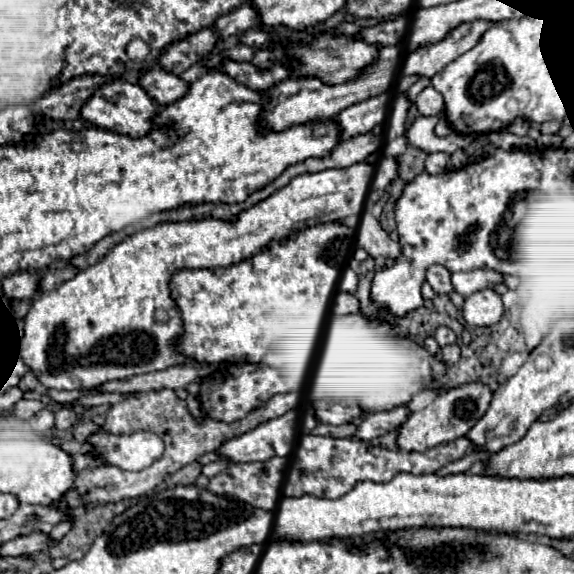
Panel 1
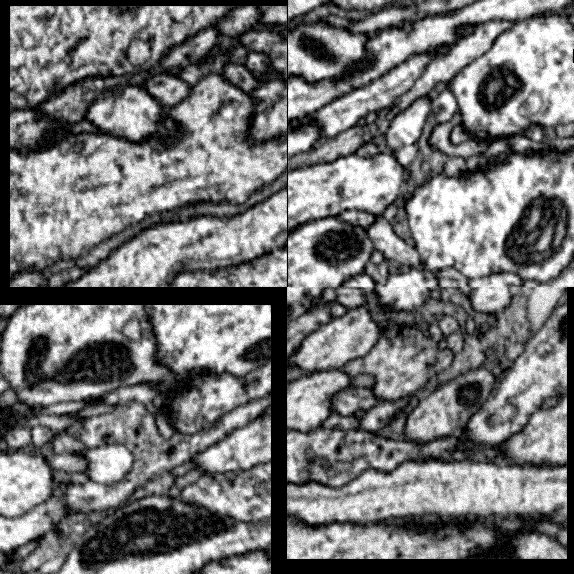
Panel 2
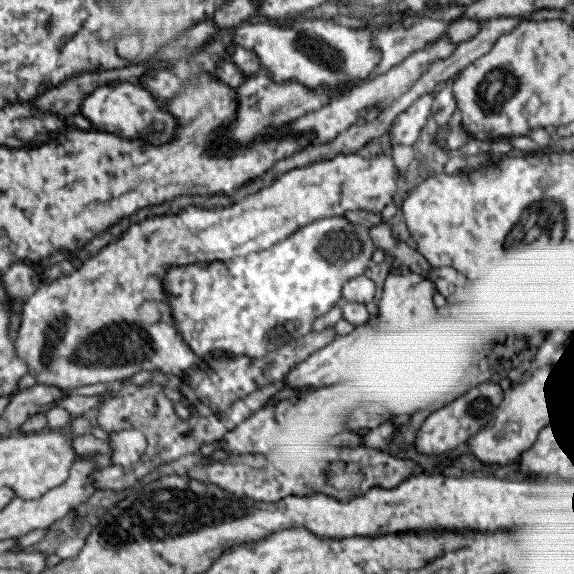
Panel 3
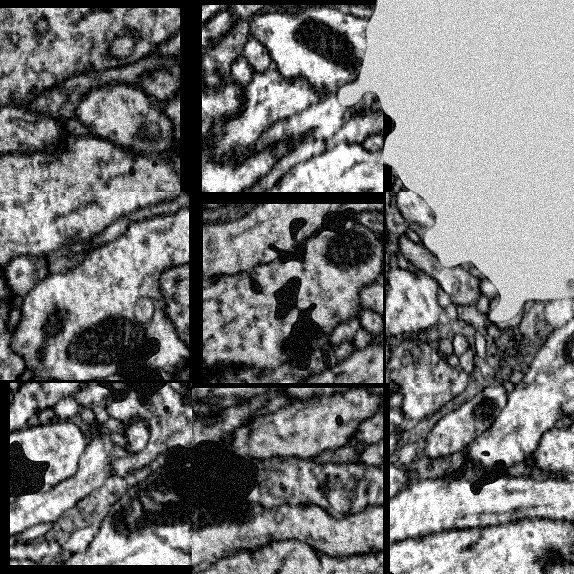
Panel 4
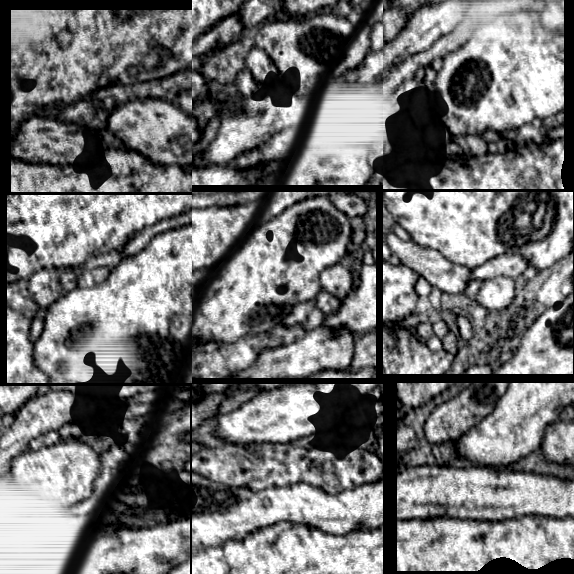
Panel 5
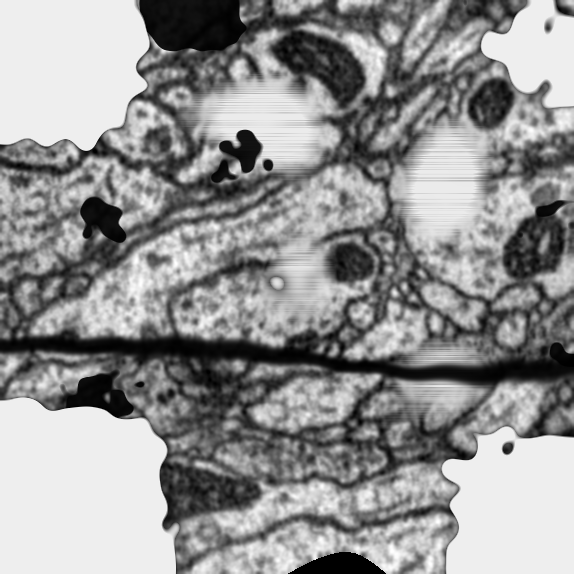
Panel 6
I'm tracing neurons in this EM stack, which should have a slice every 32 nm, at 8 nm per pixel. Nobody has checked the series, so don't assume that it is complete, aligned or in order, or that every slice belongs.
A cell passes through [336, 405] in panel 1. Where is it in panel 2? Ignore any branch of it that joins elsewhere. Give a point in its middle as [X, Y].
[354, 401]

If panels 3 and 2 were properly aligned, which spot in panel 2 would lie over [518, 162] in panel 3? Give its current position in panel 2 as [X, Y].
[519, 162]

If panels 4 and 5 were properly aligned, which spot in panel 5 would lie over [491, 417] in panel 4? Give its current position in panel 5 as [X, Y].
[490, 405]

